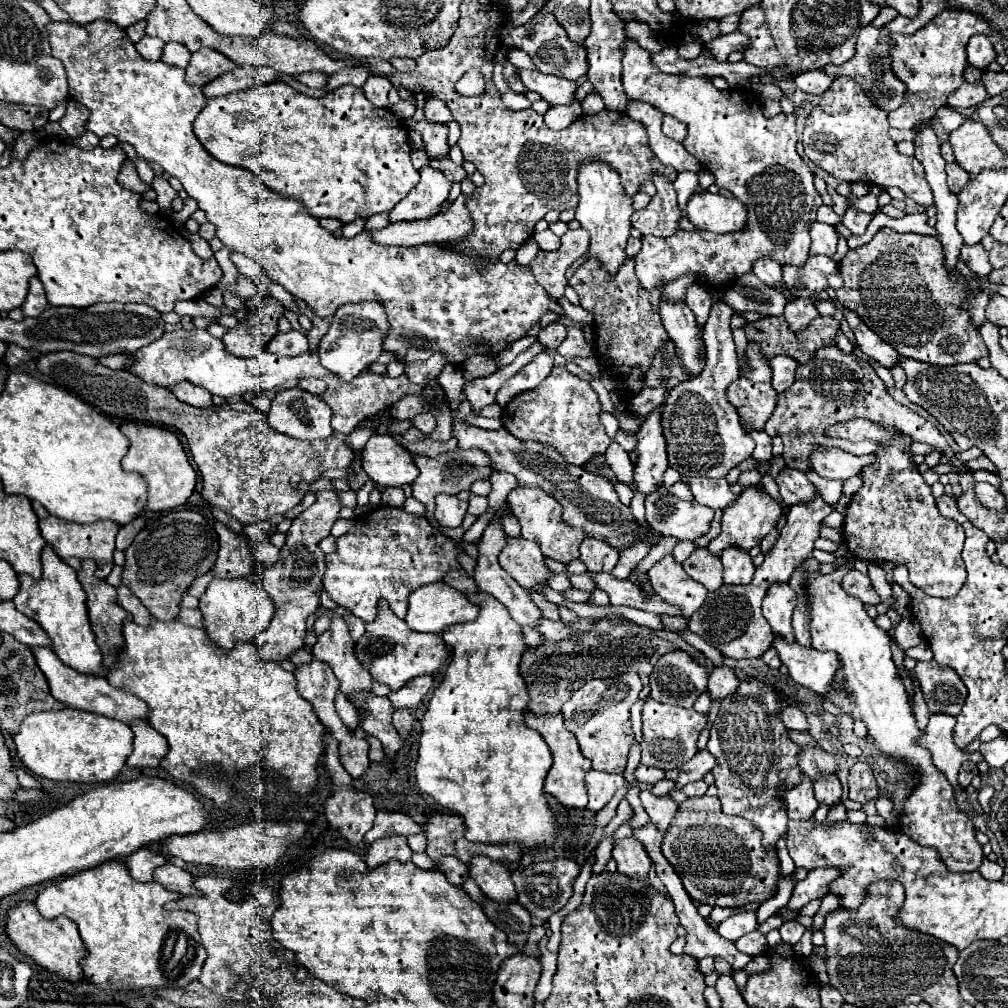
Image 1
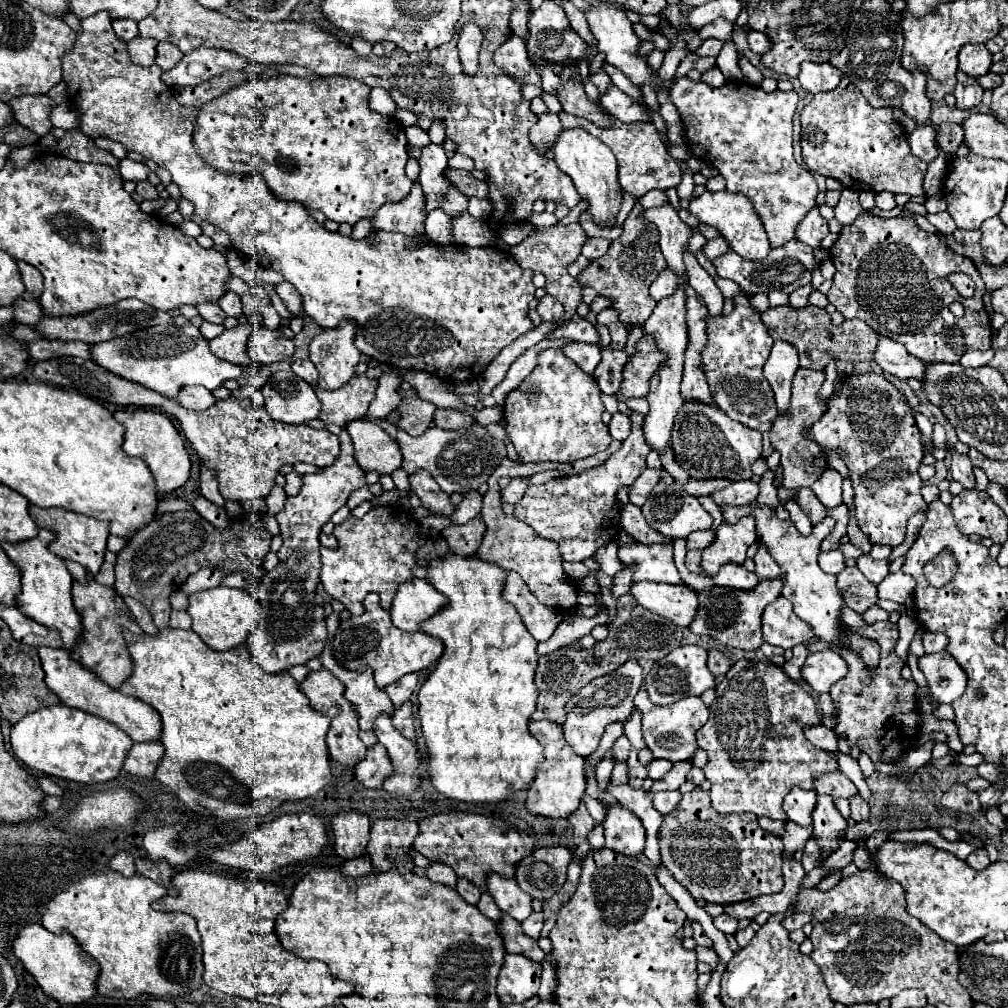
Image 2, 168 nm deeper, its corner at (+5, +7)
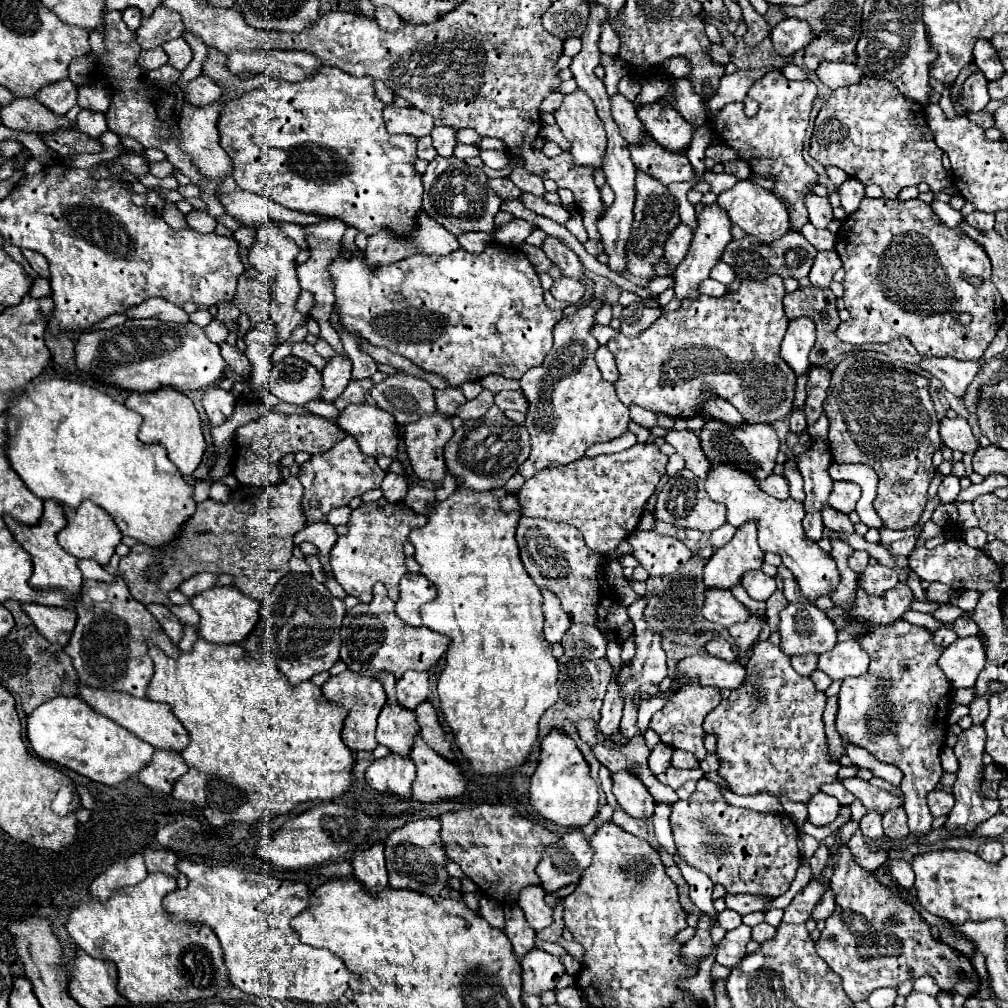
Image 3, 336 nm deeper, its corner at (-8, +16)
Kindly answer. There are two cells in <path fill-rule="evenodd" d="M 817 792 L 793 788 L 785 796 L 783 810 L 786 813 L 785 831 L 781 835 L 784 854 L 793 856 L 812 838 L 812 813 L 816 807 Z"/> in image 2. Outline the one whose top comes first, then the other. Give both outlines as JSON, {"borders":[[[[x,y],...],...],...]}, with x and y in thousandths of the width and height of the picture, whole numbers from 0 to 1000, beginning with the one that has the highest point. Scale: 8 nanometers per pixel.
{"borders":[[[[785,783],[776,799],[780,813],[797,820],[806,819],[806,807],[810,801],[811,790],[809,784]]],[[[779,813],[778,821],[775,833],[778,837],[778,847],[781,849],[787,849],[793,841],[801,837],[802,832],[806,831],[806,819],[797,820]]]]}

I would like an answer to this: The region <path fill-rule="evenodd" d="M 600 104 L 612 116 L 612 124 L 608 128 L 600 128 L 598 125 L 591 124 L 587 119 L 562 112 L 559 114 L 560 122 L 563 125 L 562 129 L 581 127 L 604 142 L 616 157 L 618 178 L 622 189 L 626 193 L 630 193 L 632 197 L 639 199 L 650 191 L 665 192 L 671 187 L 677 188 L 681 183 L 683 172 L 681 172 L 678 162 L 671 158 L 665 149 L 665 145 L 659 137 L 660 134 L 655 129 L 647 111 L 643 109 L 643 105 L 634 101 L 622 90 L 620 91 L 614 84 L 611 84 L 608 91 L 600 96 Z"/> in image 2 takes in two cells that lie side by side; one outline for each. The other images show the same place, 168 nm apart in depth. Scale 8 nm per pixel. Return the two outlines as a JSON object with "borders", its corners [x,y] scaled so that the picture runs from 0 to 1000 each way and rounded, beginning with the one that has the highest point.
{"borders":[[[[609,83],[604,85],[602,91],[595,95],[595,103],[610,119],[619,123],[645,123],[646,116],[638,108],[638,104],[629,100],[624,94],[618,92]]],[[[558,111],[556,121],[559,124],[558,128],[566,128],[576,126],[599,141],[608,154],[611,156],[613,164],[613,177],[617,188],[621,191],[625,191],[627,195],[634,197],[649,188],[662,189],[666,186],[672,187],[676,182],[676,167],[666,154],[660,148],[660,144],[654,136],[652,128],[647,121],[645,123],[619,123],[617,120],[607,117],[607,123],[603,127],[595,127],[593,124],[588,124],[582,118],[574,117],[570,114]]]]}

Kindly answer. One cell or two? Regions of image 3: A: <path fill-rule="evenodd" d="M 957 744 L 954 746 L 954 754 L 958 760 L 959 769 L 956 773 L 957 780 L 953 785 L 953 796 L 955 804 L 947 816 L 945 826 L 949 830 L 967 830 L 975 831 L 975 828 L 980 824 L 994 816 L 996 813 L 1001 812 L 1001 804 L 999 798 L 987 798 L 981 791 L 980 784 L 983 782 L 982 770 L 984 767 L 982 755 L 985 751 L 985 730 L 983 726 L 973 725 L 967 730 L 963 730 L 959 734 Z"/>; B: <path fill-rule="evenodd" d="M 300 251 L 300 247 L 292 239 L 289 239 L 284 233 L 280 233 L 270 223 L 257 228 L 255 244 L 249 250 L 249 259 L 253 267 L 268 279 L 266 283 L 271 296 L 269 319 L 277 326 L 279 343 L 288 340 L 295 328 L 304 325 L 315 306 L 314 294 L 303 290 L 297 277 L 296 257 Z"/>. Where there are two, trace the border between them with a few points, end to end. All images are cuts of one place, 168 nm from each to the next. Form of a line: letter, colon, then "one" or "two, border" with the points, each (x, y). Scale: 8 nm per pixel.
A: one
B: two, border (302, 289), (297, 295), (295, 307), (307, 315)

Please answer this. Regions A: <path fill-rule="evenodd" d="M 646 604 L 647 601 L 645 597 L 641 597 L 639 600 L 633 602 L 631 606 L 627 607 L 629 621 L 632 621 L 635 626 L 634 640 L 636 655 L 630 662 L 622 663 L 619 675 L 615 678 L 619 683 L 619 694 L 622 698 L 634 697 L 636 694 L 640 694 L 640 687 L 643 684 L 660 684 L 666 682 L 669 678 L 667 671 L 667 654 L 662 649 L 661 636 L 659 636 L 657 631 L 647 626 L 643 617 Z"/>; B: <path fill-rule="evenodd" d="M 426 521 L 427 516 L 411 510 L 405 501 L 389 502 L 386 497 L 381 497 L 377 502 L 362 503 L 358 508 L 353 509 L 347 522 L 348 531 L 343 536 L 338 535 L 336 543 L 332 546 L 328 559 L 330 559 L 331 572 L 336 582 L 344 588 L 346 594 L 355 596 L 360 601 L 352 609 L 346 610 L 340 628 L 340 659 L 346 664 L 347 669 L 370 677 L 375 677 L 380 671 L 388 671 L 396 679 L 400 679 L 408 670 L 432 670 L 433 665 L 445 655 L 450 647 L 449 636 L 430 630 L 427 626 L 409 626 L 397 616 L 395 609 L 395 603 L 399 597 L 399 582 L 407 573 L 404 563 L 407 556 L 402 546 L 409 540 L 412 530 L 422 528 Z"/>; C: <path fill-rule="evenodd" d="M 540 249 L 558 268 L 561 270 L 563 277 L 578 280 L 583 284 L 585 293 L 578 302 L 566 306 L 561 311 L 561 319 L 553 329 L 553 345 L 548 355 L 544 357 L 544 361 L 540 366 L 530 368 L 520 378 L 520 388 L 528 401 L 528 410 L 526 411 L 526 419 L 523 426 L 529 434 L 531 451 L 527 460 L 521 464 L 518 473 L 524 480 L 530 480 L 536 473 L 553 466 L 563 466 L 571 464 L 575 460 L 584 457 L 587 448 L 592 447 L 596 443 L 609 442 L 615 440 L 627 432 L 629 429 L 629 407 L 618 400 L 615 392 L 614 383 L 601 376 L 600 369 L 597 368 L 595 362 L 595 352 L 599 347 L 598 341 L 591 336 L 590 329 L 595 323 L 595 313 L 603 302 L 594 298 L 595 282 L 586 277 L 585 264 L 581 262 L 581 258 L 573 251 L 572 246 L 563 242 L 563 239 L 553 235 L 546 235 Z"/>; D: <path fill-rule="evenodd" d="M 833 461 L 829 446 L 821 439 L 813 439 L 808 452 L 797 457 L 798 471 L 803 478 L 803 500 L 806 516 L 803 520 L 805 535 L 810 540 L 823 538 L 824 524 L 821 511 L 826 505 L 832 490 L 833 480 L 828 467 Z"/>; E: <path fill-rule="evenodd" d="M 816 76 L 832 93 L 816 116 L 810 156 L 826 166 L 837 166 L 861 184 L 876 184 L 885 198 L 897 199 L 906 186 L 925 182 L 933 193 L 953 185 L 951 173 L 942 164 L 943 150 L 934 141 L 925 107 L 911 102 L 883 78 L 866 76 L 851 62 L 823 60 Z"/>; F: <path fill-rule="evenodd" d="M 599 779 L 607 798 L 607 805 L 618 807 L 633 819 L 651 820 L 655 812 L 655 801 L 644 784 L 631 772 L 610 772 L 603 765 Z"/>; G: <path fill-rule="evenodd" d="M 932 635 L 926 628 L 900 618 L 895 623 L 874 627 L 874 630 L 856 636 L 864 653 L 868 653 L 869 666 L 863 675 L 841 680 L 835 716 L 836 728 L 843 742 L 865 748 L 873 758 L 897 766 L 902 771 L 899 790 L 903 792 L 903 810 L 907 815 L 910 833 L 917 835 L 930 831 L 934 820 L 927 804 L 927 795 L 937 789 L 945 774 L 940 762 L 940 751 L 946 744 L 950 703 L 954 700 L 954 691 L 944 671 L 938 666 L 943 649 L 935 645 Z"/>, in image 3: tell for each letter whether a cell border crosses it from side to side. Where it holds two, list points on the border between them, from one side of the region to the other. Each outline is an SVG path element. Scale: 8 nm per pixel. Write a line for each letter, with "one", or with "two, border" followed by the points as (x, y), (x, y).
A: one
B: two, border (360, 603), (371, 600), (372, 589), (378, 582), (384, 586), (388, 597), (394, 603)
C: two, border (593, 299), (587, 300), (571, 316), (561, 319)
D: one
E: two, border (863, 77), (855, 83), (837, 87), (832, 91)
F: two, border (612, 773), (612, 792), (619, 806)
G: one

